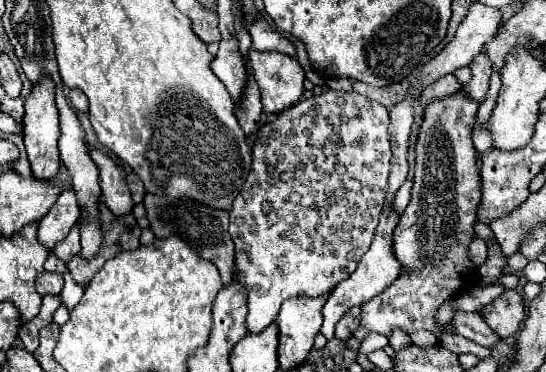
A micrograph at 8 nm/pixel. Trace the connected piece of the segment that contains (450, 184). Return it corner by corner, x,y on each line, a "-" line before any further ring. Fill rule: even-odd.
456,92
456,94
448,96
448,98
434,100
434,102
430,102
430,104
424,108
424,120
422,120
420,134
418,134
418,140
416,140
416,172
414,172
412,198
410,198
408,208
406,208
404,214
400,216
400,222
398,222
398,226
396,226
396,230
394,230
394,236
392,236
392,240
394,240
394,244
392,244
392,248
394,248
394,256
396,256
396,260
402,264
402,272
400,272
400,276
390,284
390,288
386,288
384,292
380,292
380,294
374,296
372,300
364,302
364,306
360,308
360,310
362,310
362,314
360,314
360,324
358,324
356,332
352,334
352,338
356,338
356,340
364,340
370,332
390,336
394,328
400,328
400,330
406,332
406,334
412,334
412,332
416,332
416,330
430,330
430,332
436,334
436,336
440,336
440,334
444,334
444,332
454,334
454,330
450,328
450,324
438,324
438,320
436,320
436,312
438,312
438,308
440,308
446,300
456,298
456,296
460,296
460,294
466,290
466,272
468,272
468,286
476,282
476,266
472,264
472,260
470,260
470,256
468,256
468,246
470,246
470,242
474,240
476,210
478,210
480,200
482,200
482,192
480,192
480,190
482,190
482,180
480,180
480,170
478,170
478,166
476,166
476,150
474,150
474,144
472,144
472,138
470,138
472,128
474,128
474,122
476,122
478,106
480,106
480,104
476,104
474,100
468,100
462,92

